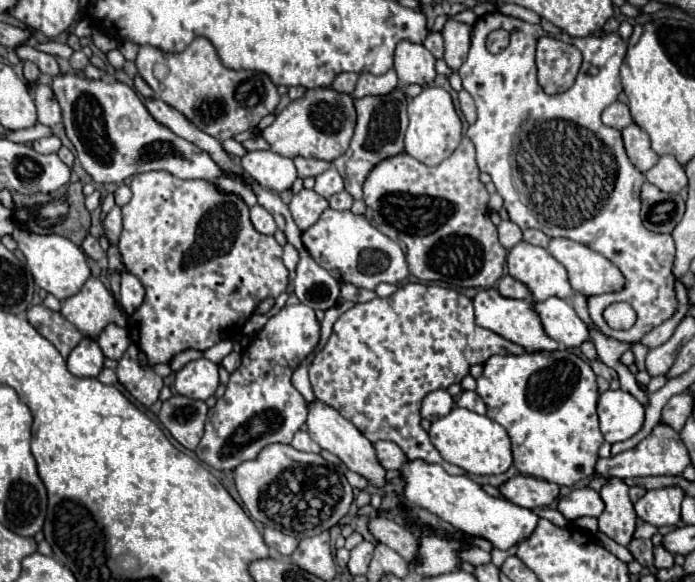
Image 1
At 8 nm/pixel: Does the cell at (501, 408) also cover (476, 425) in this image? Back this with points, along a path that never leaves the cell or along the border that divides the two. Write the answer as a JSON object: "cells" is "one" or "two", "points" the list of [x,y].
{"cells":"two","points":[[486,415],[490,420],[501,424],[510,435],[514,457],[513,465]]}

